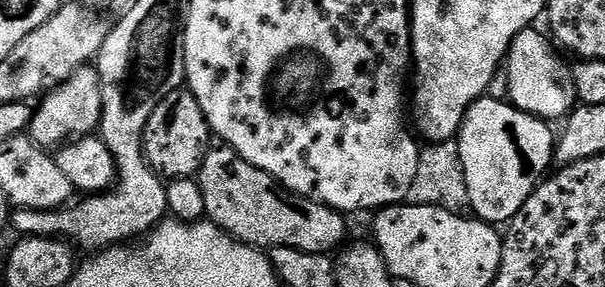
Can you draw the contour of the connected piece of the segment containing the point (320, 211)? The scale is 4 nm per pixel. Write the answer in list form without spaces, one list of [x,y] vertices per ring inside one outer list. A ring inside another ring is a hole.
[[[215,145],[208,150],[203,164],[199,166],[197,182],[201,189],[201,197],[205,197],[206,218],[240,243],[248,243],[249,246],[260,249],[288,247],[301,249],[305,253],[331,255],[338,252],[347,239],[345,238],[347,223],[343,220],[346,219],[344,212],[334,211],[332,207],[327,207],[324,203],[318,203],[309,197],[293,193],[287,187],[282,187],[273,176],[249,165],[249,161],[245,161],[229,146]]]

